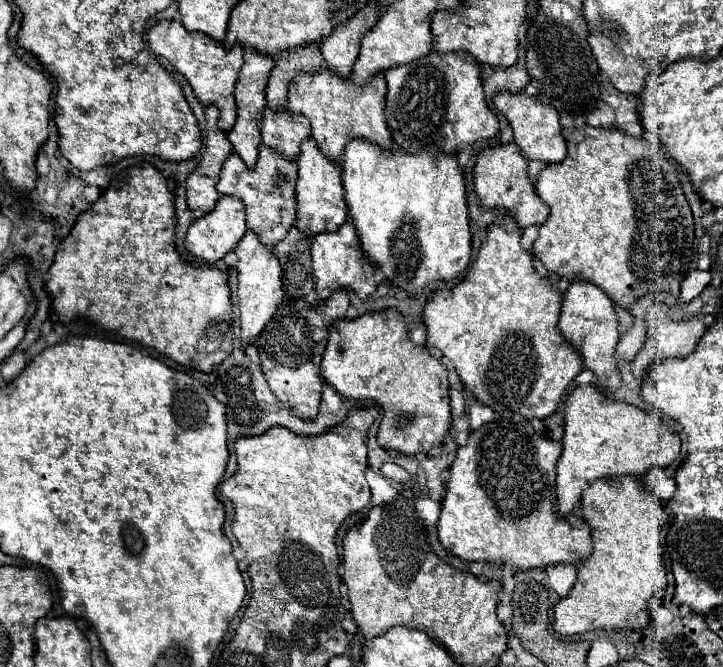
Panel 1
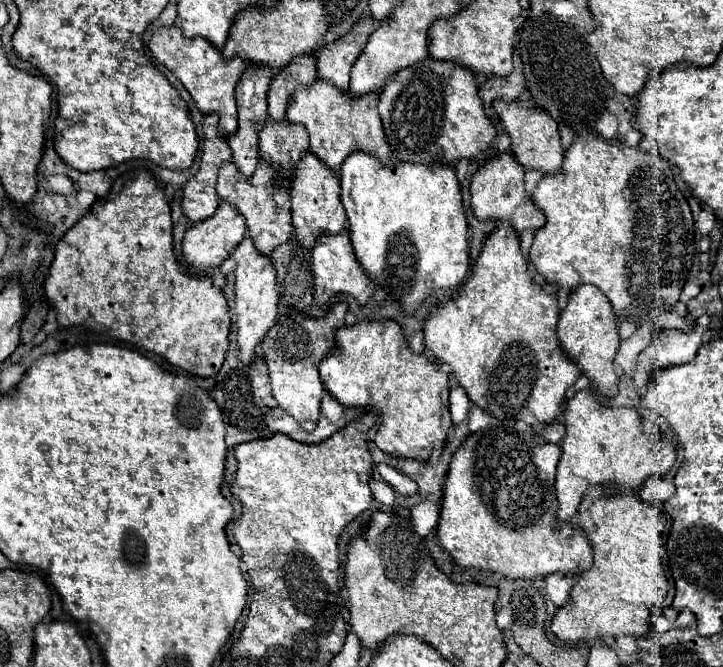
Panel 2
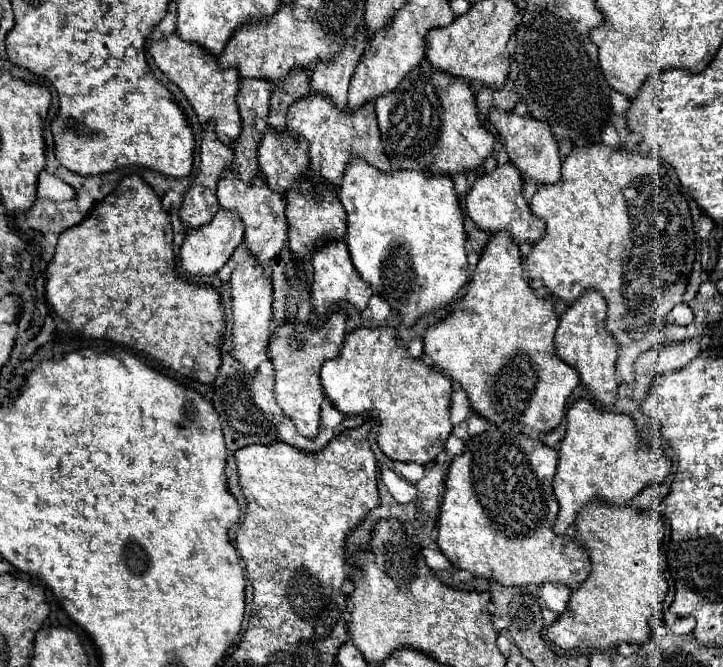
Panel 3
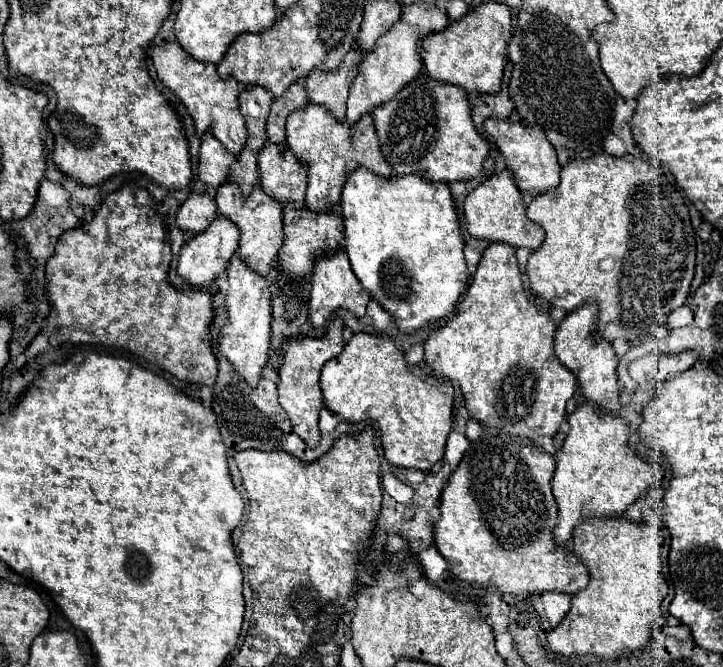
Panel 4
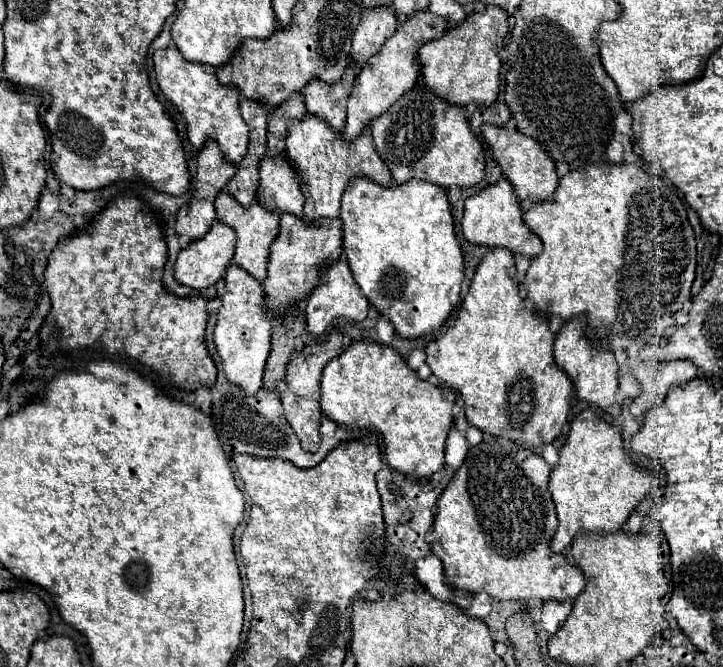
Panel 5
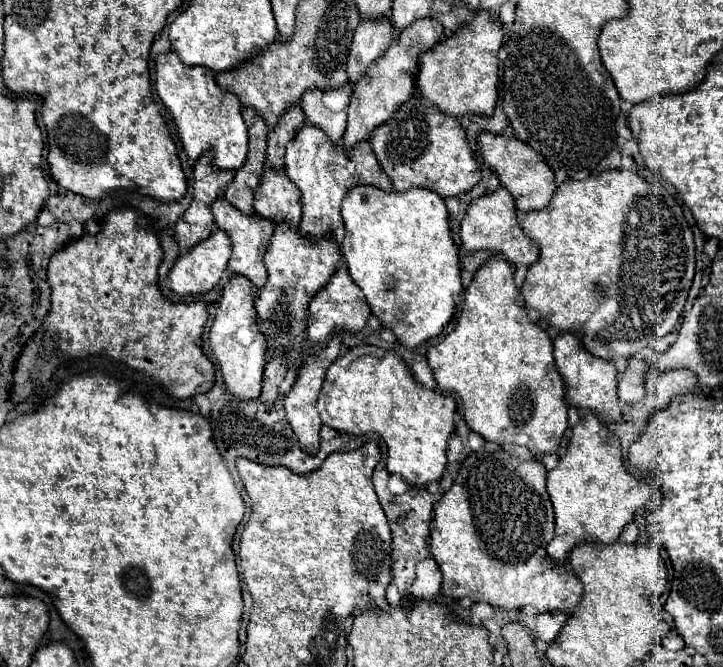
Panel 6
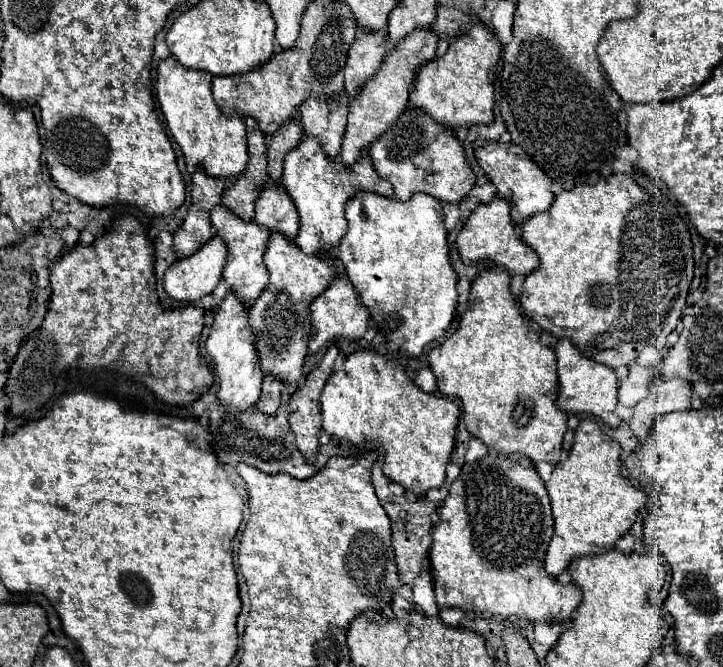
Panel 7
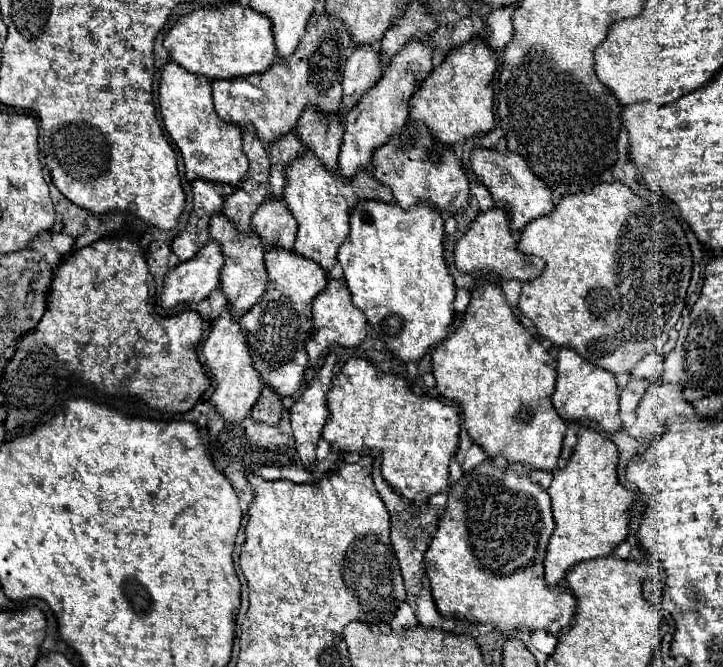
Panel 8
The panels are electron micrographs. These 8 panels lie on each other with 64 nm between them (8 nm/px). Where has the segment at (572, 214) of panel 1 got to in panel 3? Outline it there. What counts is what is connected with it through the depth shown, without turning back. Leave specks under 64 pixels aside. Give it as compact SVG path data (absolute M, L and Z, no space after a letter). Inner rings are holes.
M604 144L588 146L584 150L572 150L568 154L568 158L564 160L564 164L562 164L562 178L560 178L560 182L554 184L554 186L542 186L542 188L538 188L538 192L530 200L530 210L532 210L532 214L536 218L540 218L546 224L544 238L538 244L532 246L532 252L528 254L528 258L524 262L526 268L528 268L530 280L542 280L544 288L548 290L548 294L552 298L562 300L568 306L574 304L582 296L582 290L584 292L586 290L598 290L604 296L606 304L608 304L604 326L606 326L606 330L610 334L644 330L650 324L654 324L658 320L664 320L666 314L676 304L682 302L682 296L686 292L688 278L690 278L690 272L692 272L692 264L694 264L694 254L696 254L694 242L696 242L696 238L694 238L694 228L692 228L692 218L690 218L690 210L688 210L686 198L682 196L680 188L676 186L676 182L668 174L668 168L664 164L660 164L654 156L640 156L640 154L634 154L634 152L628 152L628 150L614 150L614 148L608 148Z

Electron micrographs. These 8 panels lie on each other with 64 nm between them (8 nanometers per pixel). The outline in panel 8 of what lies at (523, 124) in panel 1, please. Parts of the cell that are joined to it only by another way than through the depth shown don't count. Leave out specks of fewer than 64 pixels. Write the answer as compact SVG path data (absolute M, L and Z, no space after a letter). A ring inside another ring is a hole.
M476 148L470 156L470 166L472 166L472 172L478 176L478 180L492 194L494 206L506 210L512 232L522 232L528 222L532 222L534 218L546 216L554 210L552 192L548 190L548 186L544 186L544 182L540 182L540 178L536 178L528 170L524 158L518 158L518 154L512 154L508 150L500 154L498 150Z

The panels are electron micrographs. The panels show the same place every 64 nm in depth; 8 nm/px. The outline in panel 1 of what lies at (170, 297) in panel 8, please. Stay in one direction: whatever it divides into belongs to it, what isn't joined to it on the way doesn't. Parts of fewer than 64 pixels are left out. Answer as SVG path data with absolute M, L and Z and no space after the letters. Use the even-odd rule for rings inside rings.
M222 196L216 204L216 208L208 214L202 216L198 220L194 220L186 232L184 238L184 246L186 250L196 258L202 260L206 264L216 264L220 262L230 250L236 248L236 244L242 240L242 236L246 234L246 214L244 214L244 206L240 200L236 198L228 198Z

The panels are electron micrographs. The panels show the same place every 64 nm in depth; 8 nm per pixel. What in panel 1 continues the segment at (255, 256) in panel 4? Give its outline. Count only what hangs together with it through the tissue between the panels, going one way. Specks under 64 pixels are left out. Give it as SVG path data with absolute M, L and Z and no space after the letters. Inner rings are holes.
M260 146L258 162L252 170L248 170L244 164L240 164L240 160L236 160L234 154L230 154L222 166L216 190L220 196L232 196L244 202L248 230L252 230L264 246L272 248L288 234L288 230L296 222L294 184L296 184L296 162L284 162L284 158L276 154L276 150Z

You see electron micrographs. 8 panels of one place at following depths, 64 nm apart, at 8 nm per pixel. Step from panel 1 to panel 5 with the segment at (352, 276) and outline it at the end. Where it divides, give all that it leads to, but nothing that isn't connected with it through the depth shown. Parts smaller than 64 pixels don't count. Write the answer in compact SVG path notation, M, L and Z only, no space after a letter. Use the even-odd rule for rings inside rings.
M340 260L334 266L330 266L322 272L320 286L308 298L308 304L306 304L306 330L312 336L320 338L334 324L336 318L344 318L344 320L350 320L354 324L360 324L368 316L368 308L370 308L368 298L364 298L362 290L356 286L356 282L354 282L354 278L348 270L348 264L344 260Z

